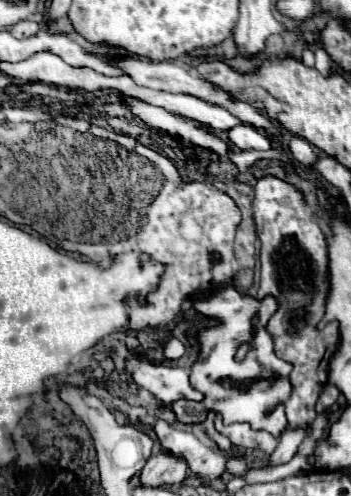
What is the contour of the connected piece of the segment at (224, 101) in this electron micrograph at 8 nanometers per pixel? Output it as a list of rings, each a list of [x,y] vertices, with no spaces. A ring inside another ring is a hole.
[[[129,54],[127,58],[117,58],[117,60],[113,58],[111,62],[113,62],[115,66],[119,66],[121,70],[125,70],[125,72],[133,78],[133,82],[139,84],[139,86],[153,88],[153,90],[163,90],[163,92],[183,92],[183,94],[191,94],[191,96],[195,96],[195,98],[201,98],[201,100],[205,100],[205,102],[211,102],[211,104],[215,104],[215,106],[225,108],[225,110],[231,112],[235,118],[239,118],[239,120],[243,120],[243,122],[249,122],[249,124],[253,124],[255,128],[265,130],[271,140],[283,142],[283,130],[281,130],[281,126],[279,126],[277,122],[269,120],[265,114],[261,114],[261,112],[259,112],[255,106],[251,106],[249,102],[231,96],[227,90],[223,90],[223,88],[219,88],[217,84],[201,78],[195,70],[185,70],[185,68],[173,64],[173,62],[153,62],[153,60],[147,60],[147,58],[137,58],[137,56],[133,56],[133,54]]]

